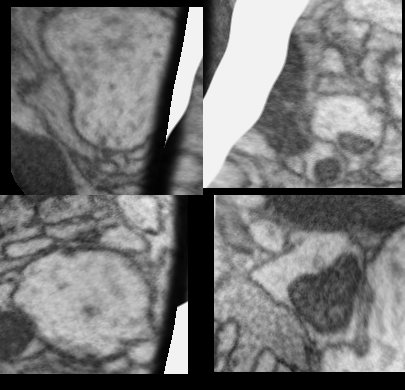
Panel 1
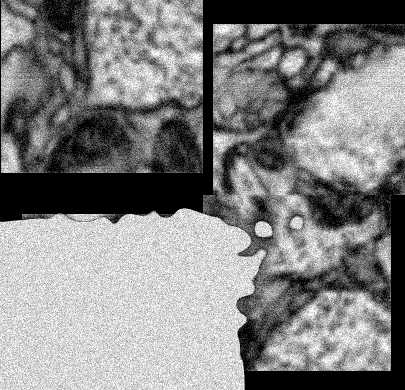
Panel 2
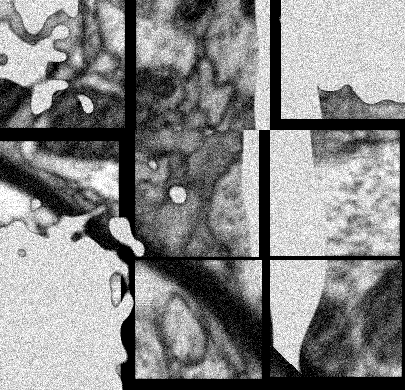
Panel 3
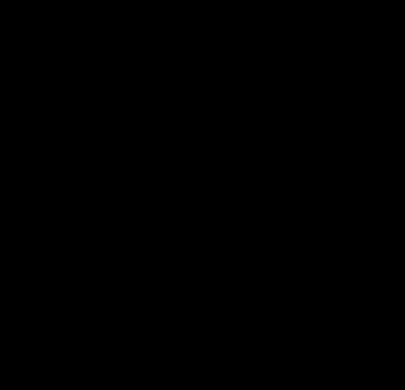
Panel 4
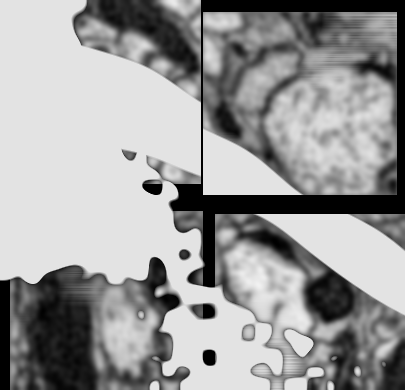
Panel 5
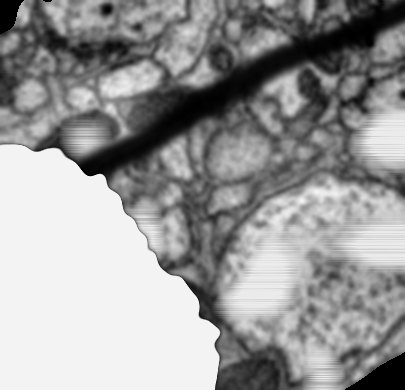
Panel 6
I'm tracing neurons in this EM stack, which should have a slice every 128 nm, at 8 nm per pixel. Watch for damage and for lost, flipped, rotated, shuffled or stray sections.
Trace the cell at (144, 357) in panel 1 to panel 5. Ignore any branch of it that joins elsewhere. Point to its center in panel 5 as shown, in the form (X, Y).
(227, 235)

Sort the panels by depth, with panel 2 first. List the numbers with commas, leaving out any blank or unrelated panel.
2, 6, 3, 5, 1

